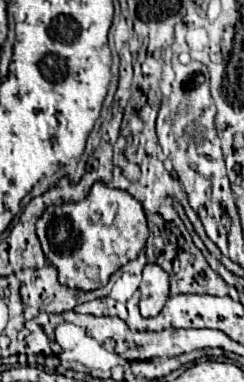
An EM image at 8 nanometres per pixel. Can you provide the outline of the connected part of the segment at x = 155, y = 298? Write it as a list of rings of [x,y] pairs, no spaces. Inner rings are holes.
[[[147,264],[143,268],[141,280],[141,314],[143,316],[157,316],[169,298],[169,274],[161,270],[157,264]]]

